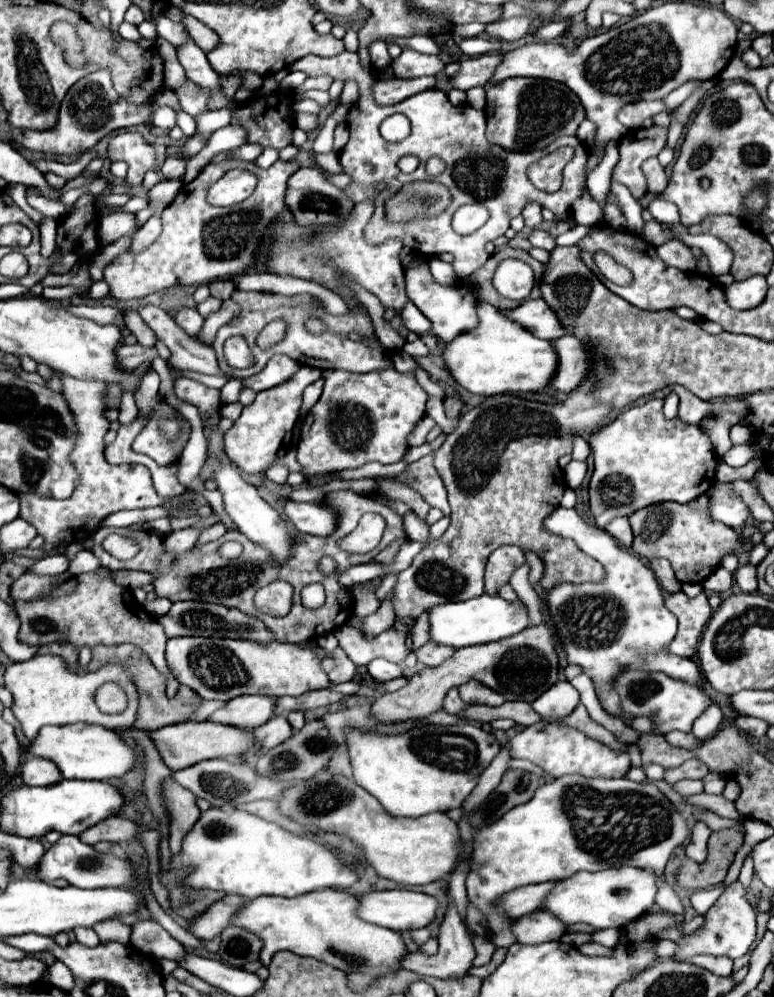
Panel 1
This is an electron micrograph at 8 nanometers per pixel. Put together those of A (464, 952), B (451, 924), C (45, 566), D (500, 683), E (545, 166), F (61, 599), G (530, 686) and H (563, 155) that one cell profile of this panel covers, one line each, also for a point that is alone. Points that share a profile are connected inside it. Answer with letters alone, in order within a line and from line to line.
A B
C
D G
E H
F

